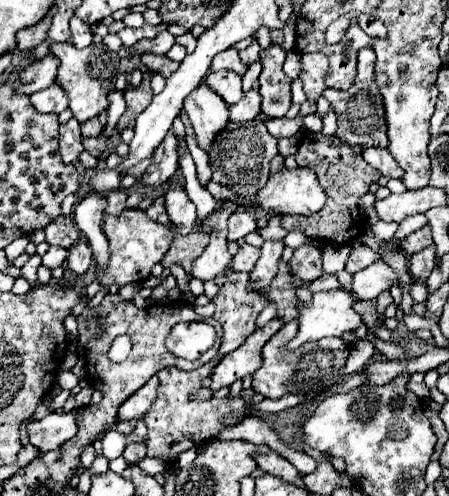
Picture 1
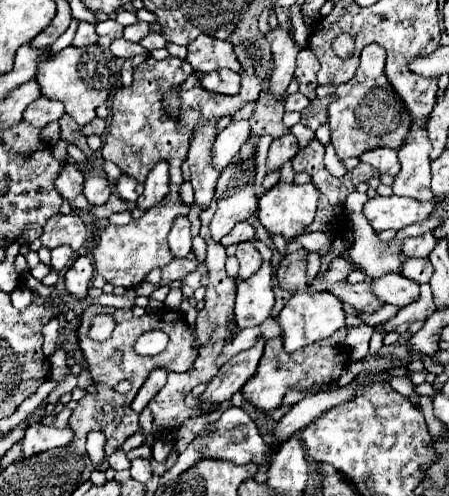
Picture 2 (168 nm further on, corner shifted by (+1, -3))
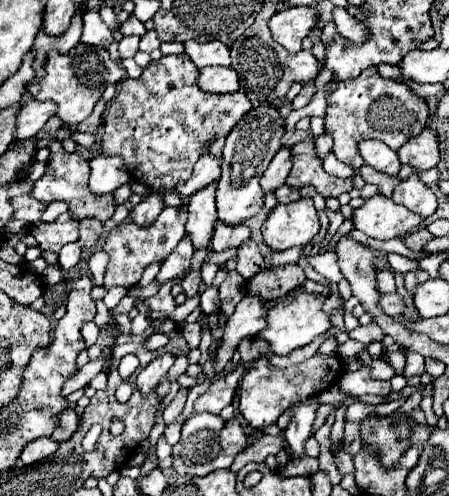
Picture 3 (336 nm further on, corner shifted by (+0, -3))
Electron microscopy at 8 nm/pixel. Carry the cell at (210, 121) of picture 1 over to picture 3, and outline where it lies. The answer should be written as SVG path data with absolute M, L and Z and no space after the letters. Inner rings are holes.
M215 183L207 185L205 189L197 191L197 195L189 201L189 213L185 231L193 241L195 249L209 249L211 235L217 221L217 207L215 207Z

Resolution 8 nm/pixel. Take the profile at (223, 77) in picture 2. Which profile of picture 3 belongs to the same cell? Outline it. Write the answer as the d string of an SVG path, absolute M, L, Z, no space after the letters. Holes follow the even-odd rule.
M205 67L199 69L197 85L207 93L233 93L239 89L239 77L231 67Z

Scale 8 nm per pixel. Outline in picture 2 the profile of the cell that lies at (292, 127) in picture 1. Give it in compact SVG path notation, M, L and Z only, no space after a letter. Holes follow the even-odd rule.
M286 133L278 139L274 139L270 145L270 151L268 151L268 161L266 161L268 171L282 167L284 161L292 159L296 153L298 153L298 143L296 143L296 137L292 133Z

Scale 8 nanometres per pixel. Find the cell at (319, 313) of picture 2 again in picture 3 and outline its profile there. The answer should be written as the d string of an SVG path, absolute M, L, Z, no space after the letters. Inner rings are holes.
M295 291L287 295L285 301L277 303L267 311L267 327L259 333L261 339L265 339L275 355L287 355L297 347L305 347L311 343L317 335L325 333L331 327L329 313L323 311L323 299L307 293L307 291Z

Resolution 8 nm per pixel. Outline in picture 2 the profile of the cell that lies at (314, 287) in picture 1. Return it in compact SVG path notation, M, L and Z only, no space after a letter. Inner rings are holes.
M348 281L334 283L330 287L330 293L334 297L338 297L342 303L354 305L358 311L374 313L376 309L382 307L382 301L376 299L376 295L372 293L372 287L366 281L364 283L354 283L354 285L350 285Z

